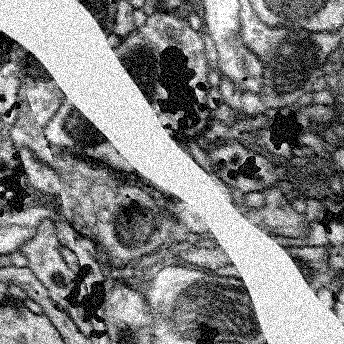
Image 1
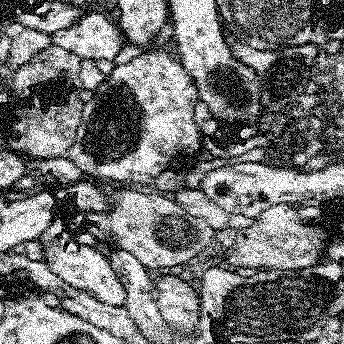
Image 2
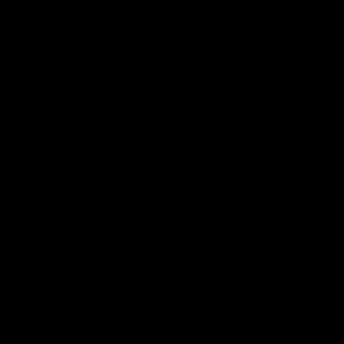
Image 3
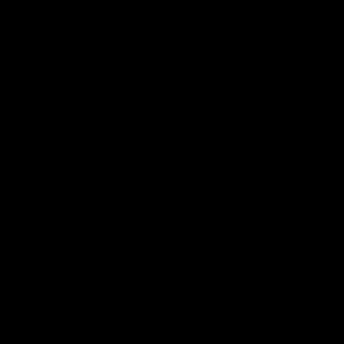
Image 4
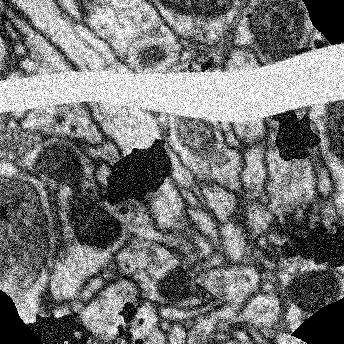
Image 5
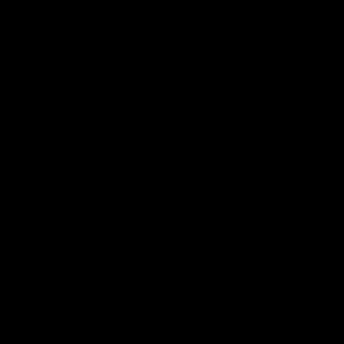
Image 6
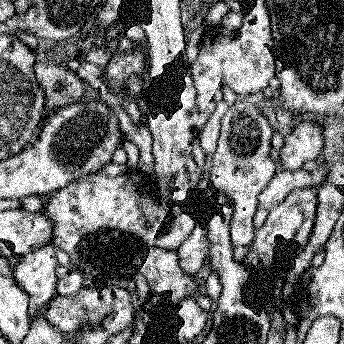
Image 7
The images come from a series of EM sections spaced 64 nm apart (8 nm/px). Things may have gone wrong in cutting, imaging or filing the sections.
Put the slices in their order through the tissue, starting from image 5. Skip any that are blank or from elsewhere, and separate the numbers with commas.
5, 7, 2, 1

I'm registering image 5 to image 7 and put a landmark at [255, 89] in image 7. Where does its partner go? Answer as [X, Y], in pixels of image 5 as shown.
[172, 55]

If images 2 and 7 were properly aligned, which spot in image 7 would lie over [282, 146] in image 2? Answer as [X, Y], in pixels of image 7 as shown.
[131, 86]

